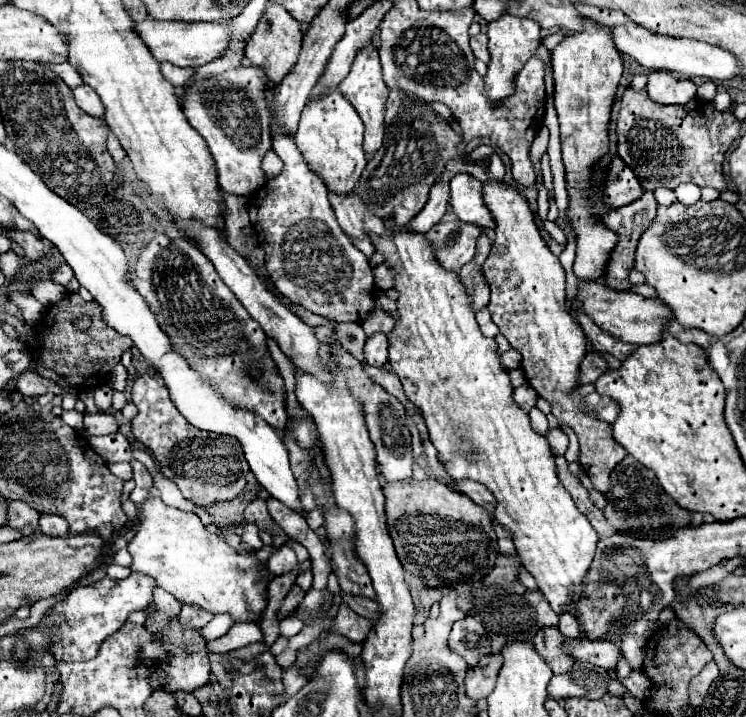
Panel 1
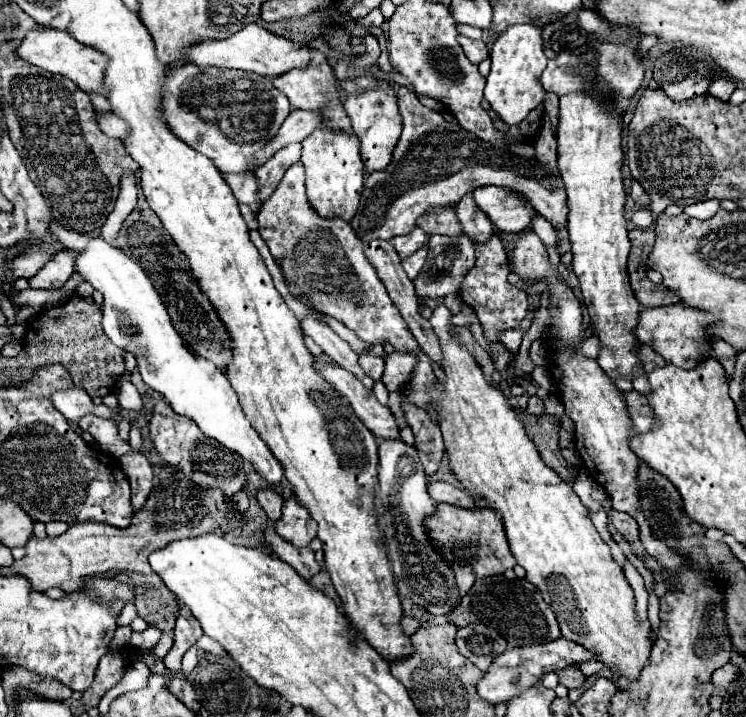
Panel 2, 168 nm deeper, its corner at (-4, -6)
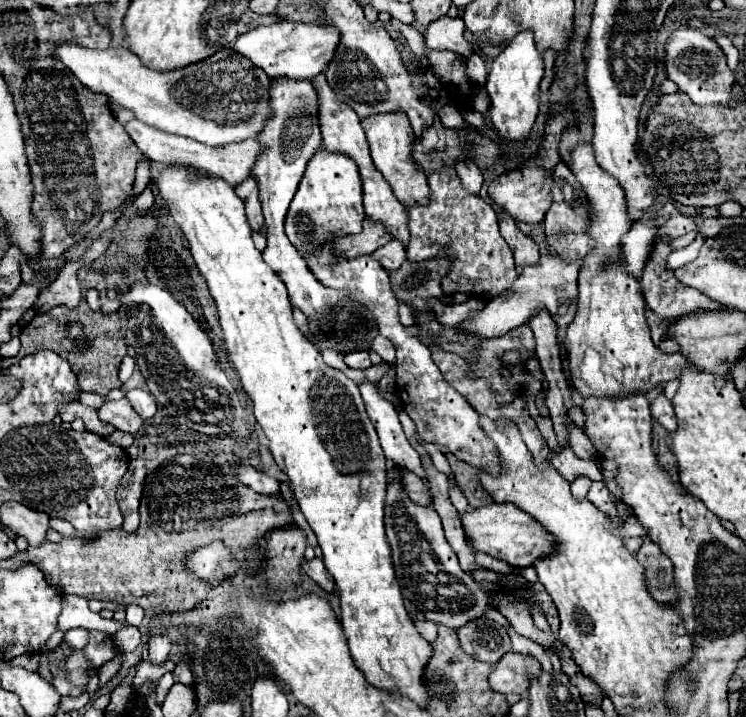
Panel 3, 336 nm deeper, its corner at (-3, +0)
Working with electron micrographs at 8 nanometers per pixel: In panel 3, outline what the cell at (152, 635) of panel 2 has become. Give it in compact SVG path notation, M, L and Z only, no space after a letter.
M64 595L64 609L60 613L60 629L52 635L52 639L46 643L44 649L54 649L62 635L72 629L72 627L84 627L84 629L98 629L106 631L108 635L114 635L116 631L128 627L126 621L116 621L116 619L102 619L98 613L92 613L86 605L86 601L78 595Z

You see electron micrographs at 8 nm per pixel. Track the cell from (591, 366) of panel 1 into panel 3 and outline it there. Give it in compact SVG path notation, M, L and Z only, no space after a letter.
M578 143L572 153L570 153L570 171L582 185L586 199L588 199L588 229L586 235L596 241L596 245L588 251L588 255L582 259L582 269L578 277L578 311L574 321L568 325L566 333L566 355L570 361L571 382L573 387L582 397L625 397L630 393L646 393L652 391L658 385L664 385L668 381L678 379L680 369L688 367L688 361L684 359L682 353L662 353L650 339L650 329L646 323L646 303L642 297L642 289L638 279L634 279L626 269L624 269L624 253L622 253L622 237L630 231L634 221L628 217L628 205L624 197L624 189L620 187L618 179L610 177L606 173L596 157L594 157L594 147L592 143Z

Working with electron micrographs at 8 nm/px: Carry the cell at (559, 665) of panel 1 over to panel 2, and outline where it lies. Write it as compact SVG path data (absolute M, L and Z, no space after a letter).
M567 667L563 671L557 671L559 683L565 685L567 689L581 689L585 683L585 675L577 667Z

